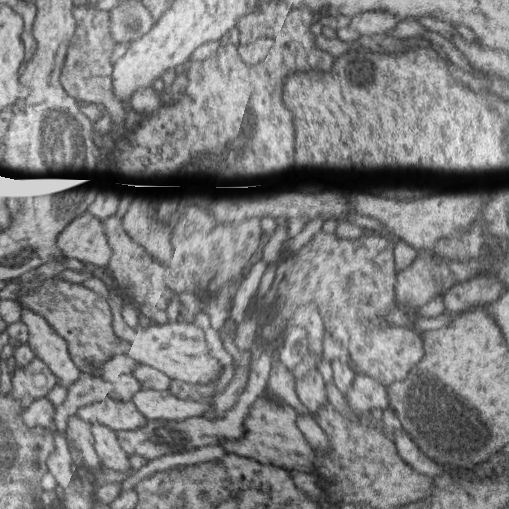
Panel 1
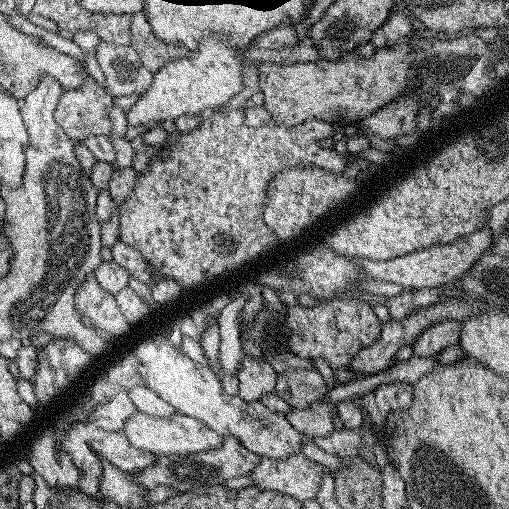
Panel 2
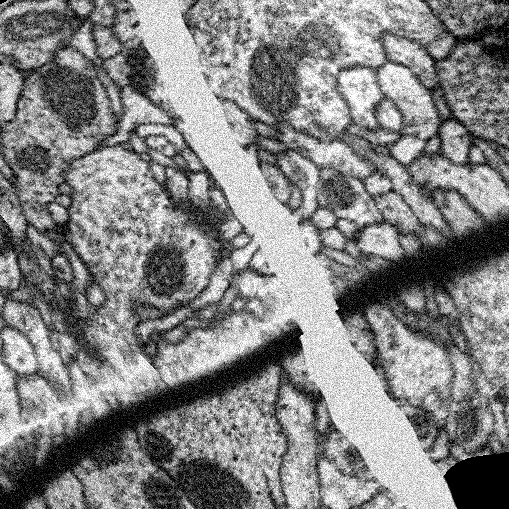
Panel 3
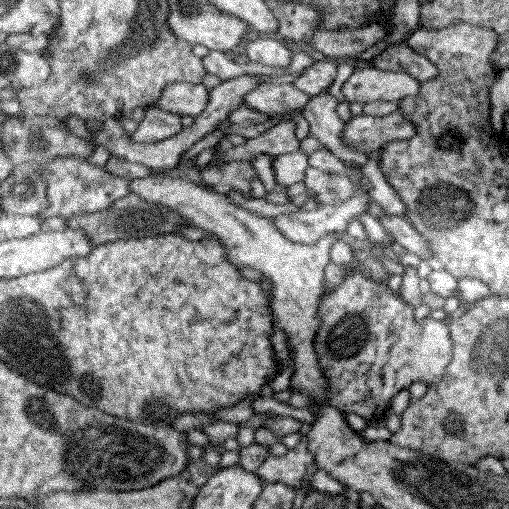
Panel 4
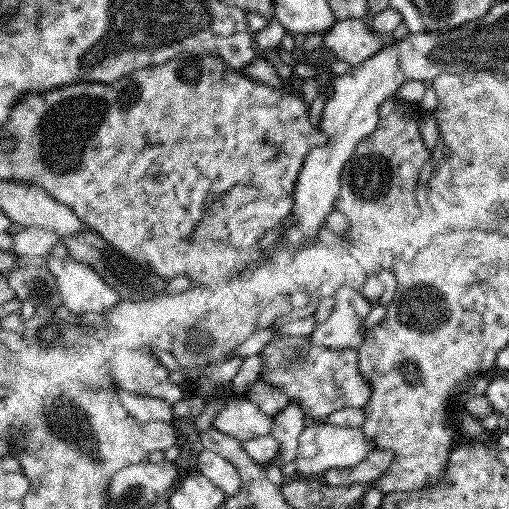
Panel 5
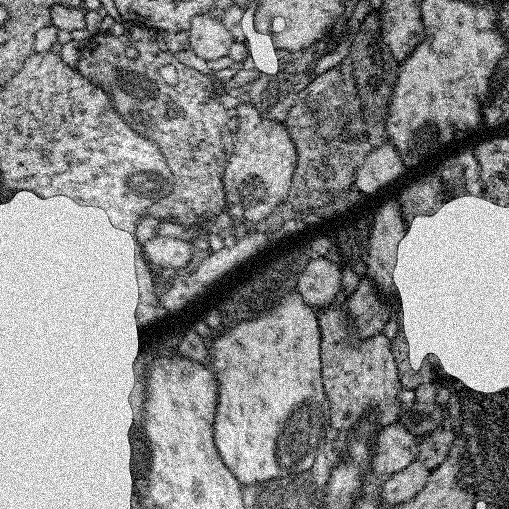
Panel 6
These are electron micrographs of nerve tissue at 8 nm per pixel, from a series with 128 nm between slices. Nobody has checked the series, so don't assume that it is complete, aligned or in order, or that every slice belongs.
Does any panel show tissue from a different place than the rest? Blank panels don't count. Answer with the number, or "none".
6

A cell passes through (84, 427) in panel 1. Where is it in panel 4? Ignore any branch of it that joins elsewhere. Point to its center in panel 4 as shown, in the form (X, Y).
(397, 58)

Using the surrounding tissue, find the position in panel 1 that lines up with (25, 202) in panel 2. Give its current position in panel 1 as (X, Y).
(23, 151)

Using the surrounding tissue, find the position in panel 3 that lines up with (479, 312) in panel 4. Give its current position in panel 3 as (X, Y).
(119, 114)

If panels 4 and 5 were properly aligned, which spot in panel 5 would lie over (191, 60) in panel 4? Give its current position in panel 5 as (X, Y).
(156, 442)

